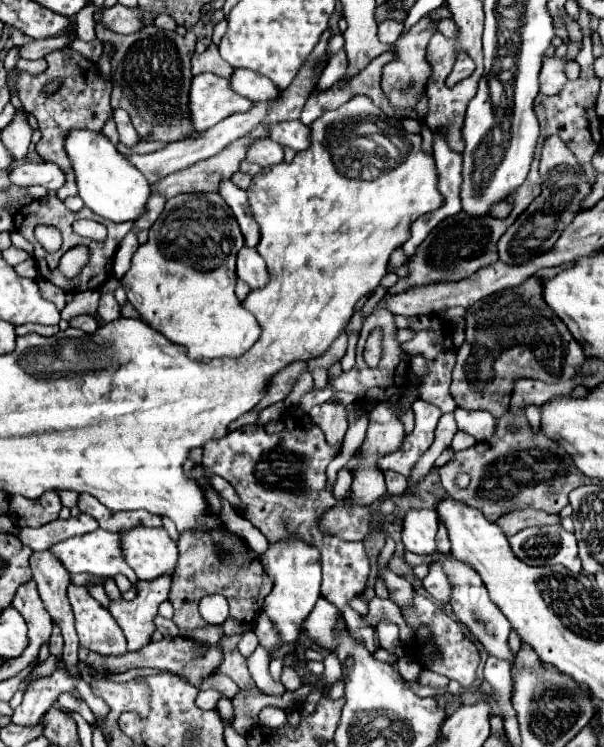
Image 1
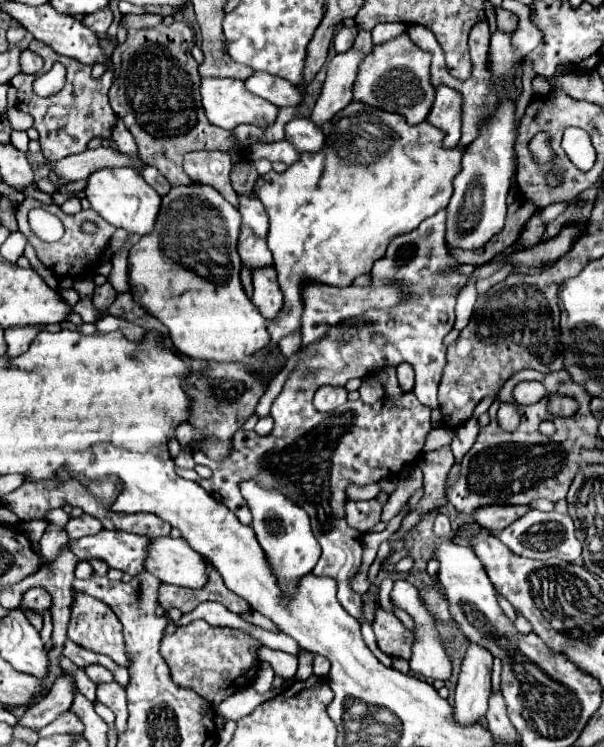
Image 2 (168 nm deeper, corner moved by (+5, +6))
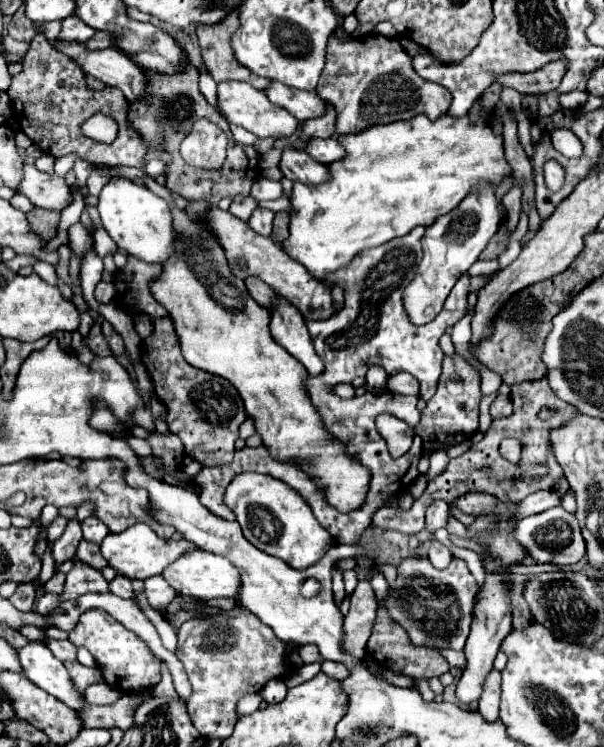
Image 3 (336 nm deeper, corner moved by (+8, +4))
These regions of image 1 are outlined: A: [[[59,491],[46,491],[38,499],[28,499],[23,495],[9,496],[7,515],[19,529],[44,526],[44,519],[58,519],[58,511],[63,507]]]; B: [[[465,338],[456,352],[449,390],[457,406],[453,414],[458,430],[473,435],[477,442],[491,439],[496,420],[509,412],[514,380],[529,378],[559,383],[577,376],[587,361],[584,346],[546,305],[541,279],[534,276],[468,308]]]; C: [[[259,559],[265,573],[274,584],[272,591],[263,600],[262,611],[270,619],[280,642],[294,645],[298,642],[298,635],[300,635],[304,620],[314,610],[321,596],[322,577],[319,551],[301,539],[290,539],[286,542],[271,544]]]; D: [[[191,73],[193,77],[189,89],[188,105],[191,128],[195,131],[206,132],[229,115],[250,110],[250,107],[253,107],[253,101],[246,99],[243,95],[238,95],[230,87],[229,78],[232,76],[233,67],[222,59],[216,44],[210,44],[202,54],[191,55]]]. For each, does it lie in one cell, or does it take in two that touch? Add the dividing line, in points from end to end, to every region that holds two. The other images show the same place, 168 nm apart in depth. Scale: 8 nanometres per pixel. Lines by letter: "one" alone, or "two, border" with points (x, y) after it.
A: one
B: two, border (457, 408), (487, 410), (496, 419)
C: one
D: two, border (193, 75), (207, 71), (228, 78)

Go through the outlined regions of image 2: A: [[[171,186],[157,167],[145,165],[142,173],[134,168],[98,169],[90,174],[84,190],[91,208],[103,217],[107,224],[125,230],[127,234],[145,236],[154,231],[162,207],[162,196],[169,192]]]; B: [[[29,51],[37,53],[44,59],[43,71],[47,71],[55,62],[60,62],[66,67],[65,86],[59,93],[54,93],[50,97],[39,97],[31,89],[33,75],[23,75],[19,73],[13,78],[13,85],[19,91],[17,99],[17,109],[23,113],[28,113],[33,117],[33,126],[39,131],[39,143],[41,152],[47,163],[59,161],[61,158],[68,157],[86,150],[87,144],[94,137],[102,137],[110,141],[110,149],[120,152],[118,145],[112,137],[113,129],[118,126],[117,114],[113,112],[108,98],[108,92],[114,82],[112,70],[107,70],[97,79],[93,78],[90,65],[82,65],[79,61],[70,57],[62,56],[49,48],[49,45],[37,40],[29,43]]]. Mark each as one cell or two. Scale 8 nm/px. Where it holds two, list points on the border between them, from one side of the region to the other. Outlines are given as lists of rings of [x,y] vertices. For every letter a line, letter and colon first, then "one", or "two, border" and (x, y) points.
A: two, border (141, 173), (142, 177), (161, 196)
B: one

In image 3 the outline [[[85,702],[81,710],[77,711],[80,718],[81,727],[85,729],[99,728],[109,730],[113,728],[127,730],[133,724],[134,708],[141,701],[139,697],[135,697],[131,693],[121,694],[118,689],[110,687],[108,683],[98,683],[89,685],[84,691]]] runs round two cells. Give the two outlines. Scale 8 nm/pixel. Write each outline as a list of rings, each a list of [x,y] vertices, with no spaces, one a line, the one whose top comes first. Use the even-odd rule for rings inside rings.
[[[106,682],[89,685],[83,694],[85,702],[102,706],[111,705],[121,697],[121,692],[114,687],[110,687]]]
[[[131,693],[121,694],[118,701],[111,705],[95,705],[83,703],[81,710],[77,711],[81,727],[85,729],[99,728],[109,730],[113,728],[127,730],[133,724],[134,708],[140,702],[139,697]]]

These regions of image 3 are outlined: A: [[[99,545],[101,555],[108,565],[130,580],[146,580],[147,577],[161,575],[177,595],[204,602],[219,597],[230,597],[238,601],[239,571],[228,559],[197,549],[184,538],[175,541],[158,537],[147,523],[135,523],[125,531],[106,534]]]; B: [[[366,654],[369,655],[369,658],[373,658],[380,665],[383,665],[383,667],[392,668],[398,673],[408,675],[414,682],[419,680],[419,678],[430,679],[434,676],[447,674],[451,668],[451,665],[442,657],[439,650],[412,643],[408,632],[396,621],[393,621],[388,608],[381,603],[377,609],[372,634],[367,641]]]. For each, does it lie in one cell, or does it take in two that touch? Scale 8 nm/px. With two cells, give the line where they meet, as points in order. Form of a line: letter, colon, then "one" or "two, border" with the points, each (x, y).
A: two, border (195, 548), (183, 551), (163, 569), (161, 574)
B: one

